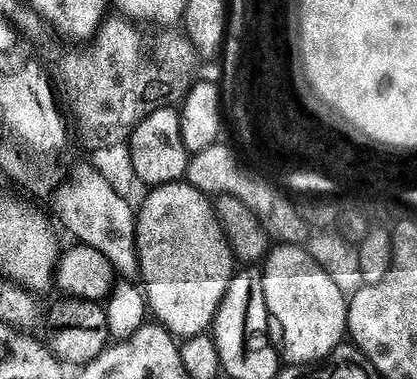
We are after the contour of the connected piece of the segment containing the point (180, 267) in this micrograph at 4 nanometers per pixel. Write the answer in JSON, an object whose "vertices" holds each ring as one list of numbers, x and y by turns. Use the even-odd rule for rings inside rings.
{"vertices":[[188,182,168,183,152,188,136,214,135,240,139,275,143,282,148,308,154,318,173,337,185,341,205,333,201,323,197,323,197,311,201,311,201,299,205,299,205,295,217,295,217,302,221,304,235,274,229,247,225,243,210,203,212,202,208,196,197,192],[169,267,177,267,177,275,181,275,181,279,185,279,185,275,197,275,197,271,201,271,201,279,205,279,205,283,213,283,213,291,193,291,193,287,177,291,177,299,185,303,185,311,181,311,181,323,189,323,189,319,193,319,193,323,197,323,197,332,177,331,177,327,173,327,173,323,169,323,169,319,161,315,165,299,157,295,157,283,153,283,153,275,169,275]]}

